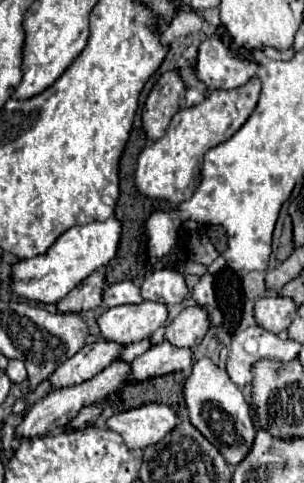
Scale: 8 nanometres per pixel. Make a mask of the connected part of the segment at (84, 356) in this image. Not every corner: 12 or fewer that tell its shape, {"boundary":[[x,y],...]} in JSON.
{"boundary":[[97,339],[51,373],[63,389],[93,379],[123,345]]}

